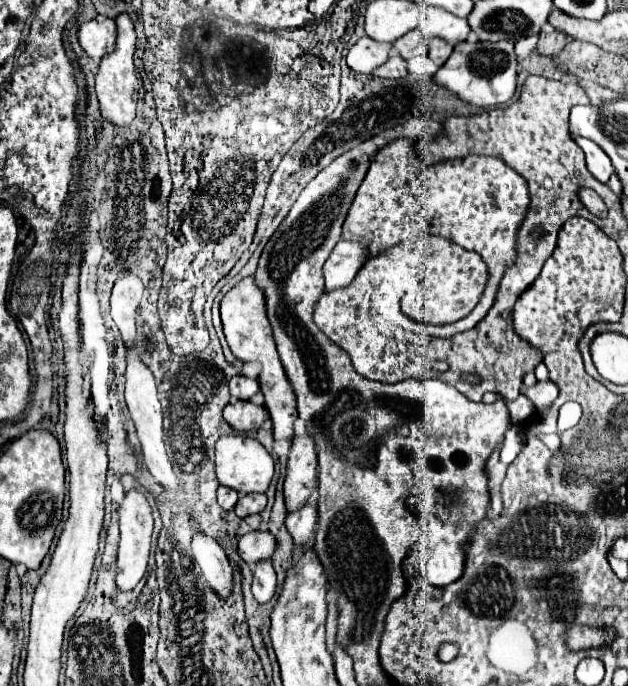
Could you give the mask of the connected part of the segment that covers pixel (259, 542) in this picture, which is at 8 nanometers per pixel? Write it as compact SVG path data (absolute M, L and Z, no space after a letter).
M249 532L239 540L239 558L253 566L257 562L269 560L275 552L275 538L269 532Z

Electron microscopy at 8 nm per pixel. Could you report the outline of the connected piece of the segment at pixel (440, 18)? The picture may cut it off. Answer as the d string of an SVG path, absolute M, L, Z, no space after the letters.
M423 6L419 26L429 36L443 38L453 46L467 40L467 36L469 36L469 24L465 18L453 16L451 12L445 12L437 6Z

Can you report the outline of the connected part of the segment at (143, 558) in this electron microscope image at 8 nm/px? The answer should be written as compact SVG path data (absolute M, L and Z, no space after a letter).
M137 490L125 492L125 498L119 506L119 528L121 528L121 540L119 540L119 554L117 554L117 586L121 590L131 590L147 570L149 544L153 532L153 510L141 492Z

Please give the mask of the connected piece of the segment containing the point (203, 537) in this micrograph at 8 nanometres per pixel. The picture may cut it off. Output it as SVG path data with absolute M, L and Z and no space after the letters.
M193 530L191 536L191 556L195 564L201 568L209 586L221 596L229 596L231 592L231 564L223 552L223 548L211 536Z

